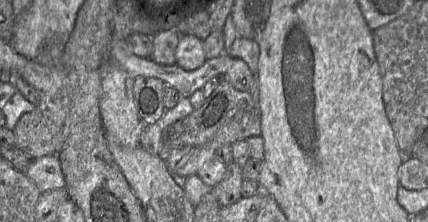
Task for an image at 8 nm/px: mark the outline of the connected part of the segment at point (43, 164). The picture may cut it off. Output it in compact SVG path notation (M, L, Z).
M57 154L33 159L26 174L41 193L66 187L65 176Z

